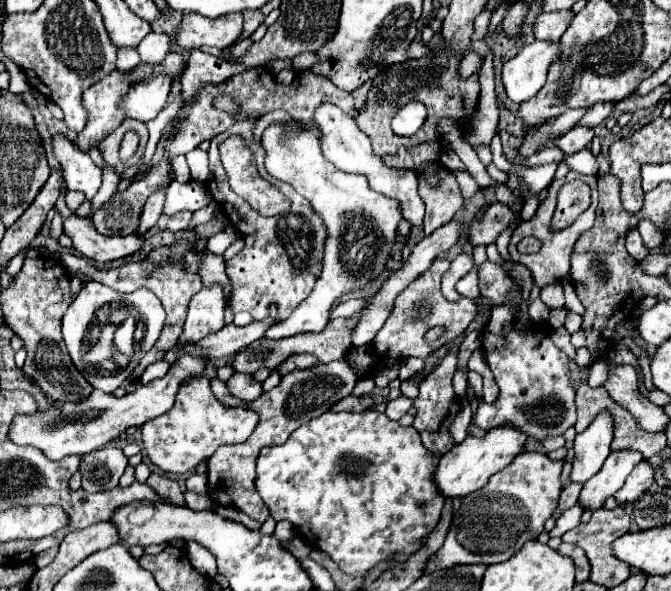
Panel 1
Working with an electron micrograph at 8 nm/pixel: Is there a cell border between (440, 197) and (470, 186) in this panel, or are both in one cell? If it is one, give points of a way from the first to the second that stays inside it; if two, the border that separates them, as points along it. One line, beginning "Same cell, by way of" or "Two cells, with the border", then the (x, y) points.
Two cells, with the border (454, 172), (462, 197), (465, 200)

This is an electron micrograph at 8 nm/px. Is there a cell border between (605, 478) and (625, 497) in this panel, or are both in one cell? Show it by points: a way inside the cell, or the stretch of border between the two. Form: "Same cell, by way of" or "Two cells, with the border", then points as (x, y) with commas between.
Two cells, with the border (614, 496), (620, 490), (620, 487), (624, 485), (634, 467), (644, 459)

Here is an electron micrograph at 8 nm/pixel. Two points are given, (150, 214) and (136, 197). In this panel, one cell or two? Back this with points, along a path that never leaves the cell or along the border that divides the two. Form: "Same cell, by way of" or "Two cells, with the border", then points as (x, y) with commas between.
Two cells, with the border (136, 234), (138, 221), (148, 197), (159, 192), (163, 186), (167, 186)

